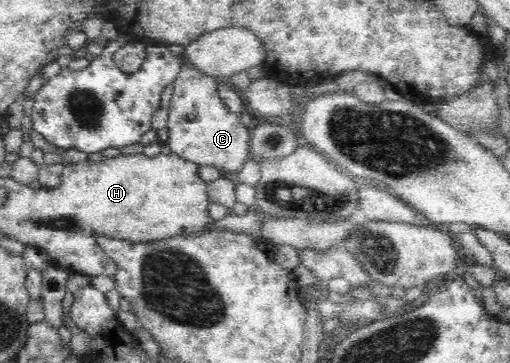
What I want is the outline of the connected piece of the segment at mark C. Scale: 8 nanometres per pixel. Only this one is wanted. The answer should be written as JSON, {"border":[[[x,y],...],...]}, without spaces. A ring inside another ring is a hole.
{"border":[[[182,65],[182,70],[175,82],[173,82],[173,94],[168,108],[168,119],[166,128],[168,130],[168,139],[165,144],[183,160],[200,164],[201,166],[214,166],[226,176],[235,176],[241,172],[245,163],[253,158],[251,154],[251,133],[252,126],[245,125],[241,121],[238,113],[231,112],[225,105],[225,101],[219,94],[217,80],[214,77],[199,73],[197,69],[191,66]]]}

